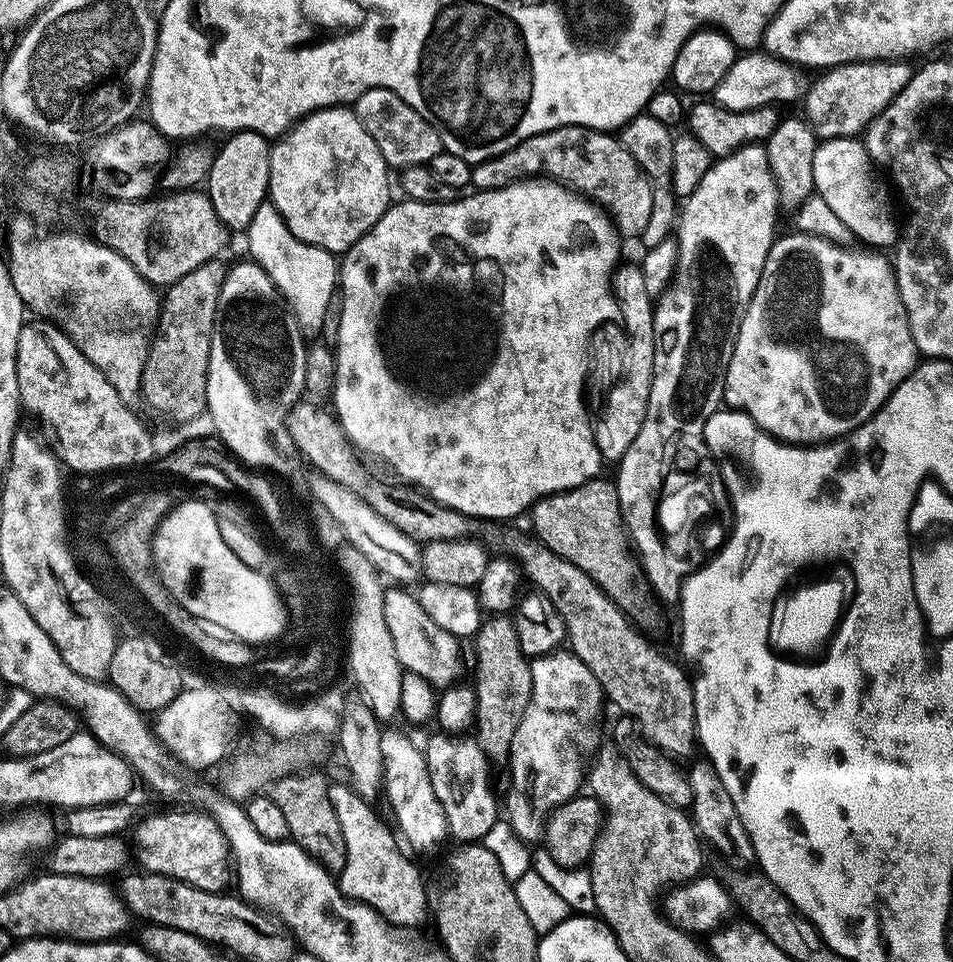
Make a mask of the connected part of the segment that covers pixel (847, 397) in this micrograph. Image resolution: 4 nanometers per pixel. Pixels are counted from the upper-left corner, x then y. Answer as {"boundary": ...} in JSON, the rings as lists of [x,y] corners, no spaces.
{"boundary":[[[789,231],[789,236],[777,235],[770,246],[770,254],[766,254],[766,262],[762,266],[762,274],[758,278],[758,286],[740,320],[740,329],[734,342],[732,357],[726,370],[724,383],[724,404],[729,409],[748,413],[753,422],[770,436],[785,444],[797,446],[815,446],[837,436],[844,436],[858,426],[862,426],[870,417],[892,397],[892,391],[913,372],[918,363],[918,353],[914,346],[914,338],[910,334],[910,322],[906,310],[902,306],[902,298],[898,294],[896,274],[887,255],[876,250],[860,250],[855,252],[844,244],[836,244],[821,236],[811,236],[805,232]]]}

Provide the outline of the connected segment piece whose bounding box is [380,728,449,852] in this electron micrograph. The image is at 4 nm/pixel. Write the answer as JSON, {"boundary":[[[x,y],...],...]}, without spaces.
{"boundary":[[[385,729],[380,738],[384,762],[383,793],[409,846],[418,852],[434,849],[449,835],[445,810],[434,794],[423,751],[400,732]]]}

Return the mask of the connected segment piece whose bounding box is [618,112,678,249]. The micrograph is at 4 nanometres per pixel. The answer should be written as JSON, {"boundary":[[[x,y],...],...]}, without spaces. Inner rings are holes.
{"boundary":[[[640,113],[628,121],[619,133],[619,140],[624,148],[630,151],[631,157],[638,162],[638,166],[648,176],[651,182],[653,203],[650,219],[646,222],[646,230],[640,237],[645,249],[658,246],[659,242],[669,239],[678,218],[678,200],[672,192],[672,166],[674,136],[671,129],[657,119],[650,118],[647,113]]]}

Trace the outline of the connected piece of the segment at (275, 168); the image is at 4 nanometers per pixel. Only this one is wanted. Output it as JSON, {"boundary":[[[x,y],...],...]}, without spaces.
{"boundary":[[[351,107],[319,108],[316,112],[311,112],[308,116],[297,120],[283,136],[279,137],[271,145],[271,149],[270,182],[268,183],[267,199],[278,210],[278,214],[282,214],[290,234],[294,234],[294,238],[298,238],[302,242],[313,244],[333,254],[343,254],[354,246],[354,242],[362,239],[375,226],[378,218],[382,218],[382,214],[390,207],[390,199],[388,200],[388,175],[390,175],[390,169],[388,163],[382,158],[374,138],[370,137],[370,134],[366,134],[366,126],[362,126],[362,122],[358,122],[355,111]]]}

